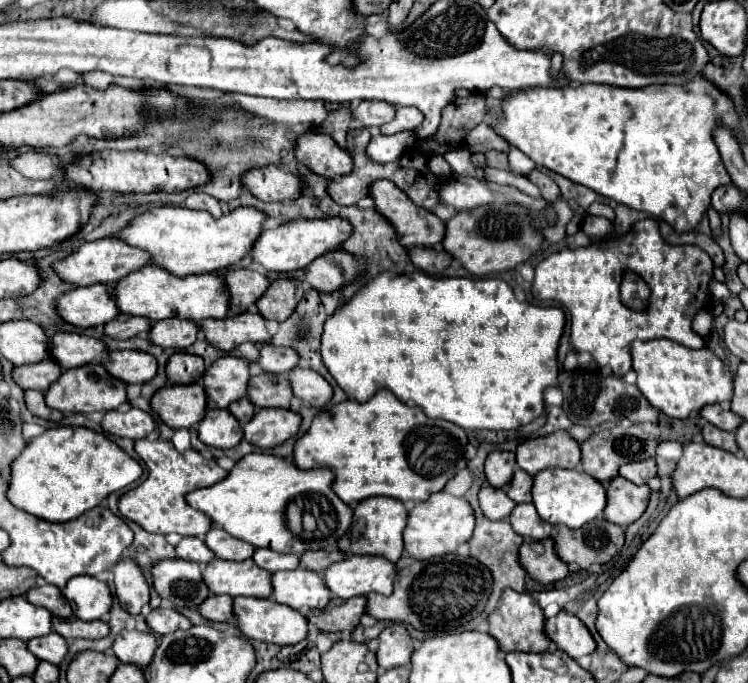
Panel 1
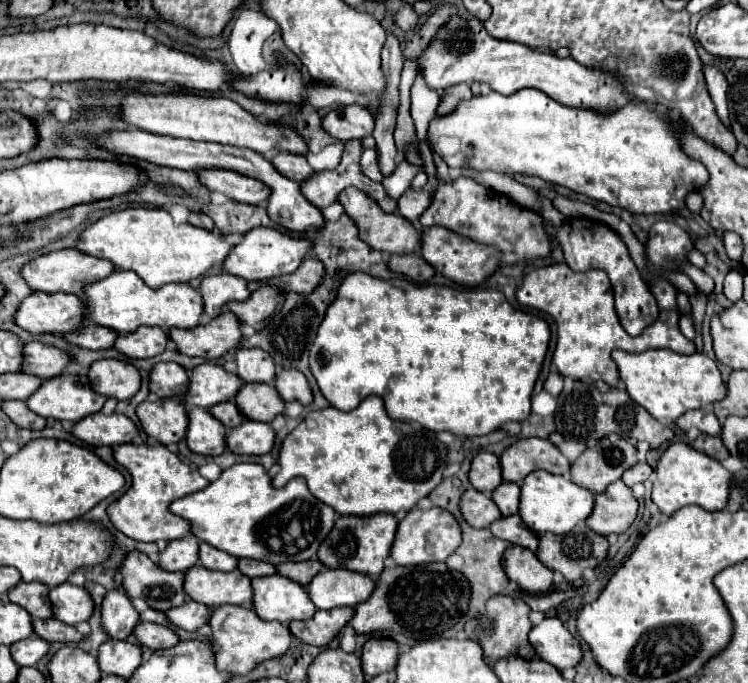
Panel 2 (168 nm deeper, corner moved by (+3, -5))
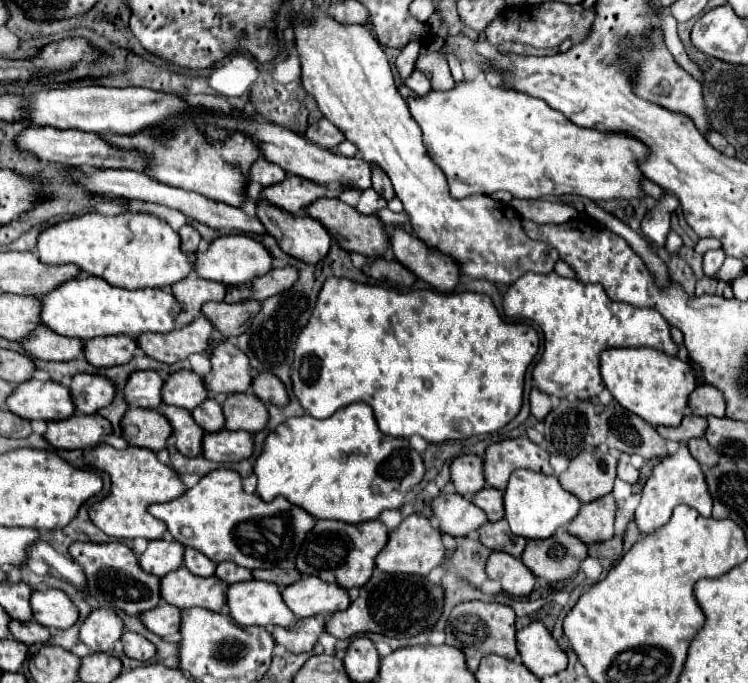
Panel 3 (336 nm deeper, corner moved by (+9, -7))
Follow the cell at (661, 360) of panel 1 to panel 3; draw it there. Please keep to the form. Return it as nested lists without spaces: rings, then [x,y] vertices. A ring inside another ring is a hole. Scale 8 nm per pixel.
[[[606,349],[600,355],[600,373],[612,397],[650,425],[680,425],[688,397],[696,389],[696,371],[688,361],[656,349]]]

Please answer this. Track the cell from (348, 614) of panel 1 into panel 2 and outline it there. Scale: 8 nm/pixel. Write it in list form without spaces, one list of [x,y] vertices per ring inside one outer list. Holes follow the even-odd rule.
[[[334,607],[330,611],[316,611],[312,619],[292,621],[288,629],[302,643],[324,647],[350,621],[350,615],[354,615],[354,609],[350,607]]]

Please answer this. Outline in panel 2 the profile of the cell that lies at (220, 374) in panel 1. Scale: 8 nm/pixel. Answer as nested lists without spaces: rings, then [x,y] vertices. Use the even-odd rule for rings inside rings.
[[[202,363],[192,369],[188,391],[182,397],[182,403],[190,407],[208,409],[214,403],[222,403],[234,399],[242,387],[242,381],[234,373],[226,373],[220,365]]]

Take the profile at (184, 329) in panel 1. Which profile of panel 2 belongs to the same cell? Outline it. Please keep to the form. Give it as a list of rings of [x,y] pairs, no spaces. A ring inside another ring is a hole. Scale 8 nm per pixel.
[[[138,327],[138,331],[128,335],[118,335],[114,349],[128,359],[148,359],[160,355],[166,349],[166,333],[158,327]]]

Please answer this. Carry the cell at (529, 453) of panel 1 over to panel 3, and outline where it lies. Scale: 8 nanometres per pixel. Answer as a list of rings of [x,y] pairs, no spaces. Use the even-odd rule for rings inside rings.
[[[526,435],[494,443],[486,449],[484,455],[486,483],[494,489],[504,491],[504,485],[508,485],[508,477],[516,469],[530,469],[536,473],[552,475],[554,469],[550,467],[548,459],[550,455],[540,445],[532,443]]]

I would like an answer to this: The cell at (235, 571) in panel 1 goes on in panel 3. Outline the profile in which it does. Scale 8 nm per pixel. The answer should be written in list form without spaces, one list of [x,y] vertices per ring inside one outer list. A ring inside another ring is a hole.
[[[180,567],[160,579],[162,585],[162,599],[170,605],[180,609],[201,607],[210,611],[224,611],[226,609],[226,589],[224,581],[216,575],[212,577],[196,577],[188,573],[188,569]]]

